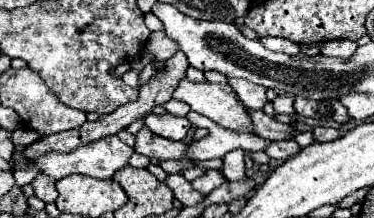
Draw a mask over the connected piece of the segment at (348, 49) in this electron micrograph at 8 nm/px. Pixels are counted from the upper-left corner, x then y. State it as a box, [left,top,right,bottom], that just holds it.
[321,39,357,57]

